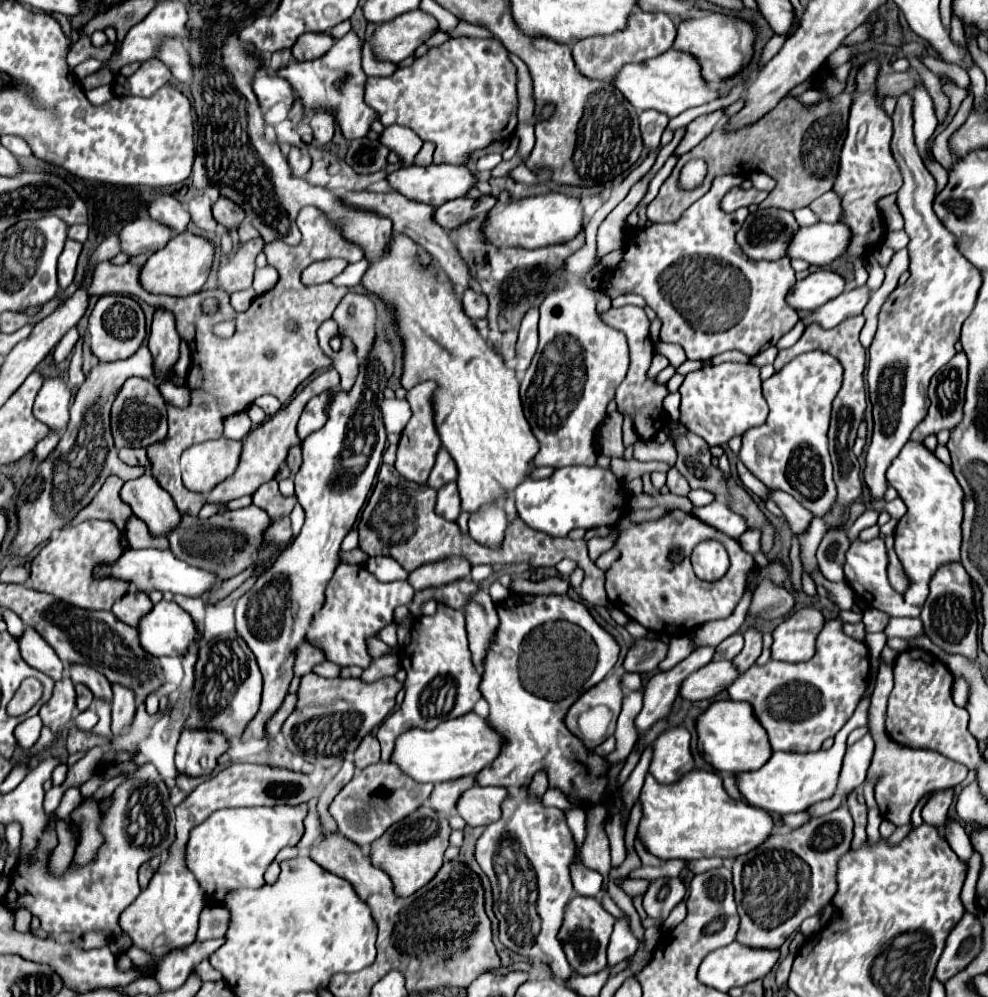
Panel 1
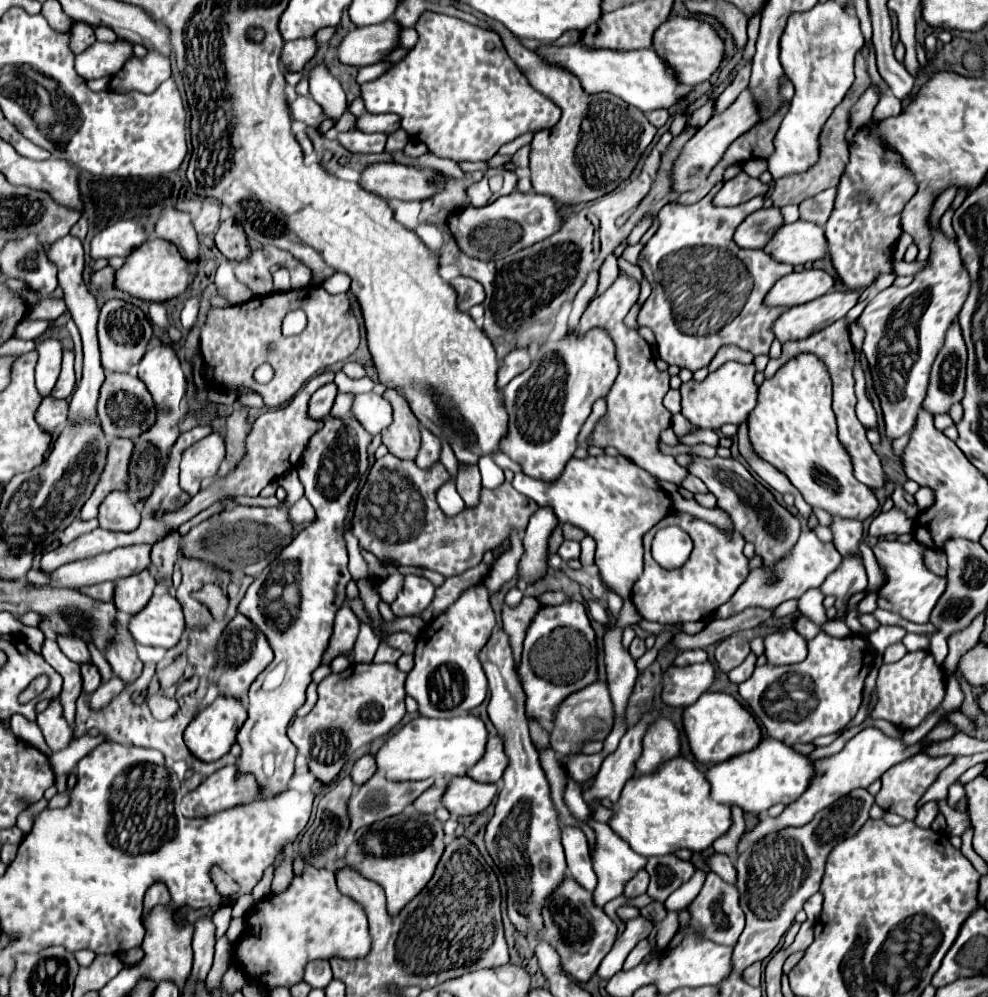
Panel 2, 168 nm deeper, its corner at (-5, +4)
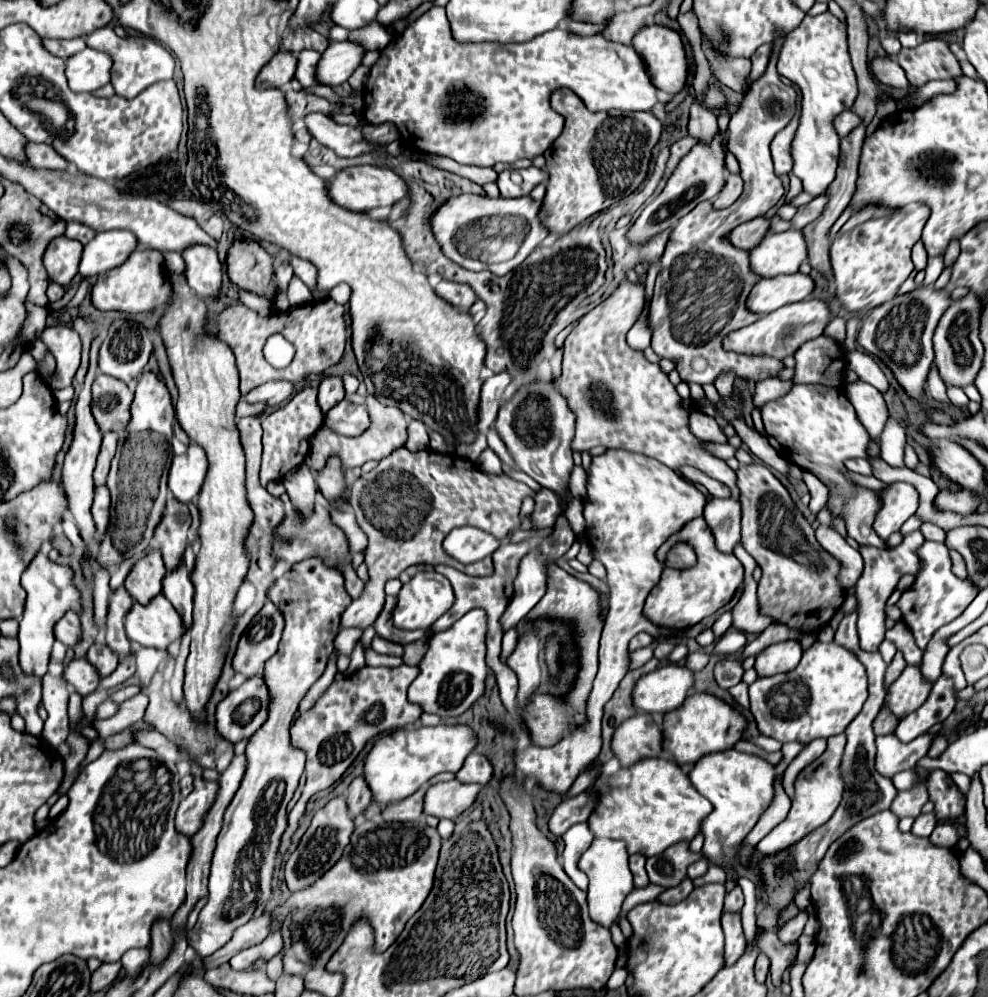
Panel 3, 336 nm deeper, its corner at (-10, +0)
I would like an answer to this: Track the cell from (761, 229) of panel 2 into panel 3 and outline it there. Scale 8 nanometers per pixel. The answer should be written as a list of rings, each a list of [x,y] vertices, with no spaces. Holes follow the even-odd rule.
[[[756,218],[734,228],[726,238],[730,244],[734,244],[740,250],[752,250],[764,238],[764,234],[768,232],[768,226],[770,224],[766,218]]]

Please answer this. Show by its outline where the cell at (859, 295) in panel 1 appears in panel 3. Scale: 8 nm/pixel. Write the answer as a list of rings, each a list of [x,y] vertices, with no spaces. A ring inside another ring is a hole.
[[[800,300],[794,304],[786,304],[770,314],[760,316],[754,324],[744,326],[740,330],[734,330],[722,338],[722,346],[730,352],[738,354],[750,354],[750,356],[774,356],[778,360],[784,360],[786,356],[792,356],[806,340],[818,338],[822,330],[826,328],[830,320],[828,304],[822,300]]]

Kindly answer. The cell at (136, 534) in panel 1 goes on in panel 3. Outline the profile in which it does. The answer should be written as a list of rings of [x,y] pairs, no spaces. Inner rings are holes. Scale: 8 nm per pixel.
[[[94,488],[94,504],[92,504],[92,516],[94,516],[94,524],[96,524],[96,532],[102,536],[108,528],[108,520],[110,520],[110,494],[108,488]]]

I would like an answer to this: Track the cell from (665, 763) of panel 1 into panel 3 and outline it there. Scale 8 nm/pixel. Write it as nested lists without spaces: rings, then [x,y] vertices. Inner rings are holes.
[[[636,714],[614,730],[610,746],[620,766],[626,768],[642,758],[662,754],[662,730],[652,722],[650,714]]]

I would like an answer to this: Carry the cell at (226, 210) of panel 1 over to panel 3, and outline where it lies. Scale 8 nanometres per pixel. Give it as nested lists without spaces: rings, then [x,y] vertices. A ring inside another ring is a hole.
[[[234,242],[228,252],[228,276],[242,290],[274,300],[278,286],[272,282],[272,256],[256,242]]]

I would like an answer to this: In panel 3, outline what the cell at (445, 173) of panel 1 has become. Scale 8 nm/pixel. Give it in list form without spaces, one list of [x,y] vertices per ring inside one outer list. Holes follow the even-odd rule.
[[[352,166],[336,172],[334,178],[328,180],[328,196],[334,200],[338,206],[346,210],[370,210],[378,206],[394,206],[398,200],[402,200],[408,194],[406,184],[388,168],[378,168],[378,166]]]

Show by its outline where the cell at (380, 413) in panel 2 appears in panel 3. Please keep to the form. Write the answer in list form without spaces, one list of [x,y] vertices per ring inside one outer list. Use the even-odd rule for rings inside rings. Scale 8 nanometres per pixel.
[[[346,400],[330,408],[330,412],[324,414],[324,422],[322,422],[322,428],[332,428],[332,432],[338,432],[340,436],[358,436],[368,426],[370,426],[370,418],[366,406],[358,406]]]

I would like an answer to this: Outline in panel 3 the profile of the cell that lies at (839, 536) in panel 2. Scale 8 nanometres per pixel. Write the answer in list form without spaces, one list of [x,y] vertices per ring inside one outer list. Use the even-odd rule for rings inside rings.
[[[920,530],[904,536],[902,544],[898,544],[892,550],[878,550],[870,546],[860,546],[860,554],[864,558],[864,572],[856,584],[856,598],[858,598],[858,636],[860,636],[860,648],[866,652],[878,652],[878,646],[884,640],[886,634],[886,600],[894,592],[898,580],[904,574],[916,576],[920,572],[920,556],[918,548],[924,544],[924,536]]]

